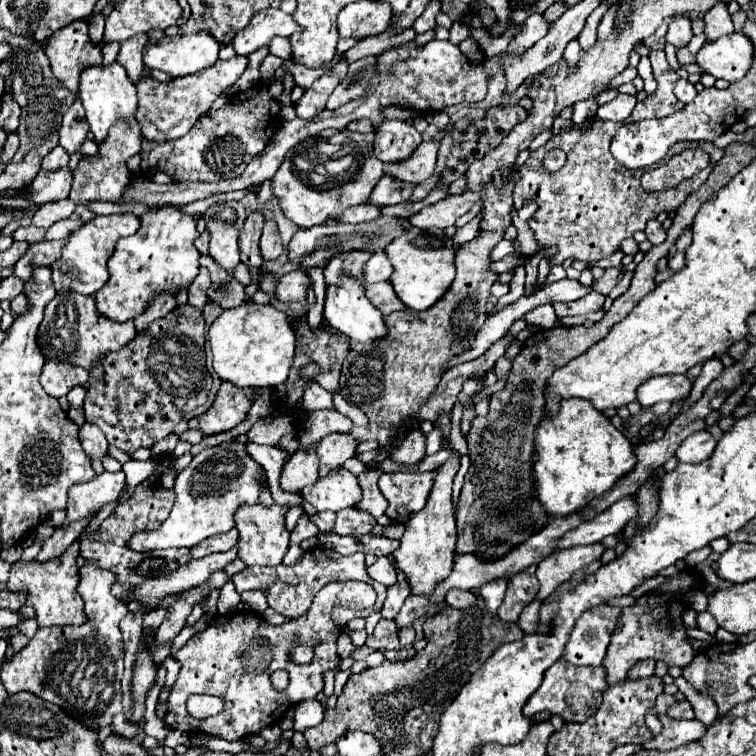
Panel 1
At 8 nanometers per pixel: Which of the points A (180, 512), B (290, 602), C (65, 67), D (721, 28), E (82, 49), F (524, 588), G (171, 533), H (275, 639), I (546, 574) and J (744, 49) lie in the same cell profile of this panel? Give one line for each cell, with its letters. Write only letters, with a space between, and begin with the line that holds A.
A G
B
C E
D
F
H
I
J

